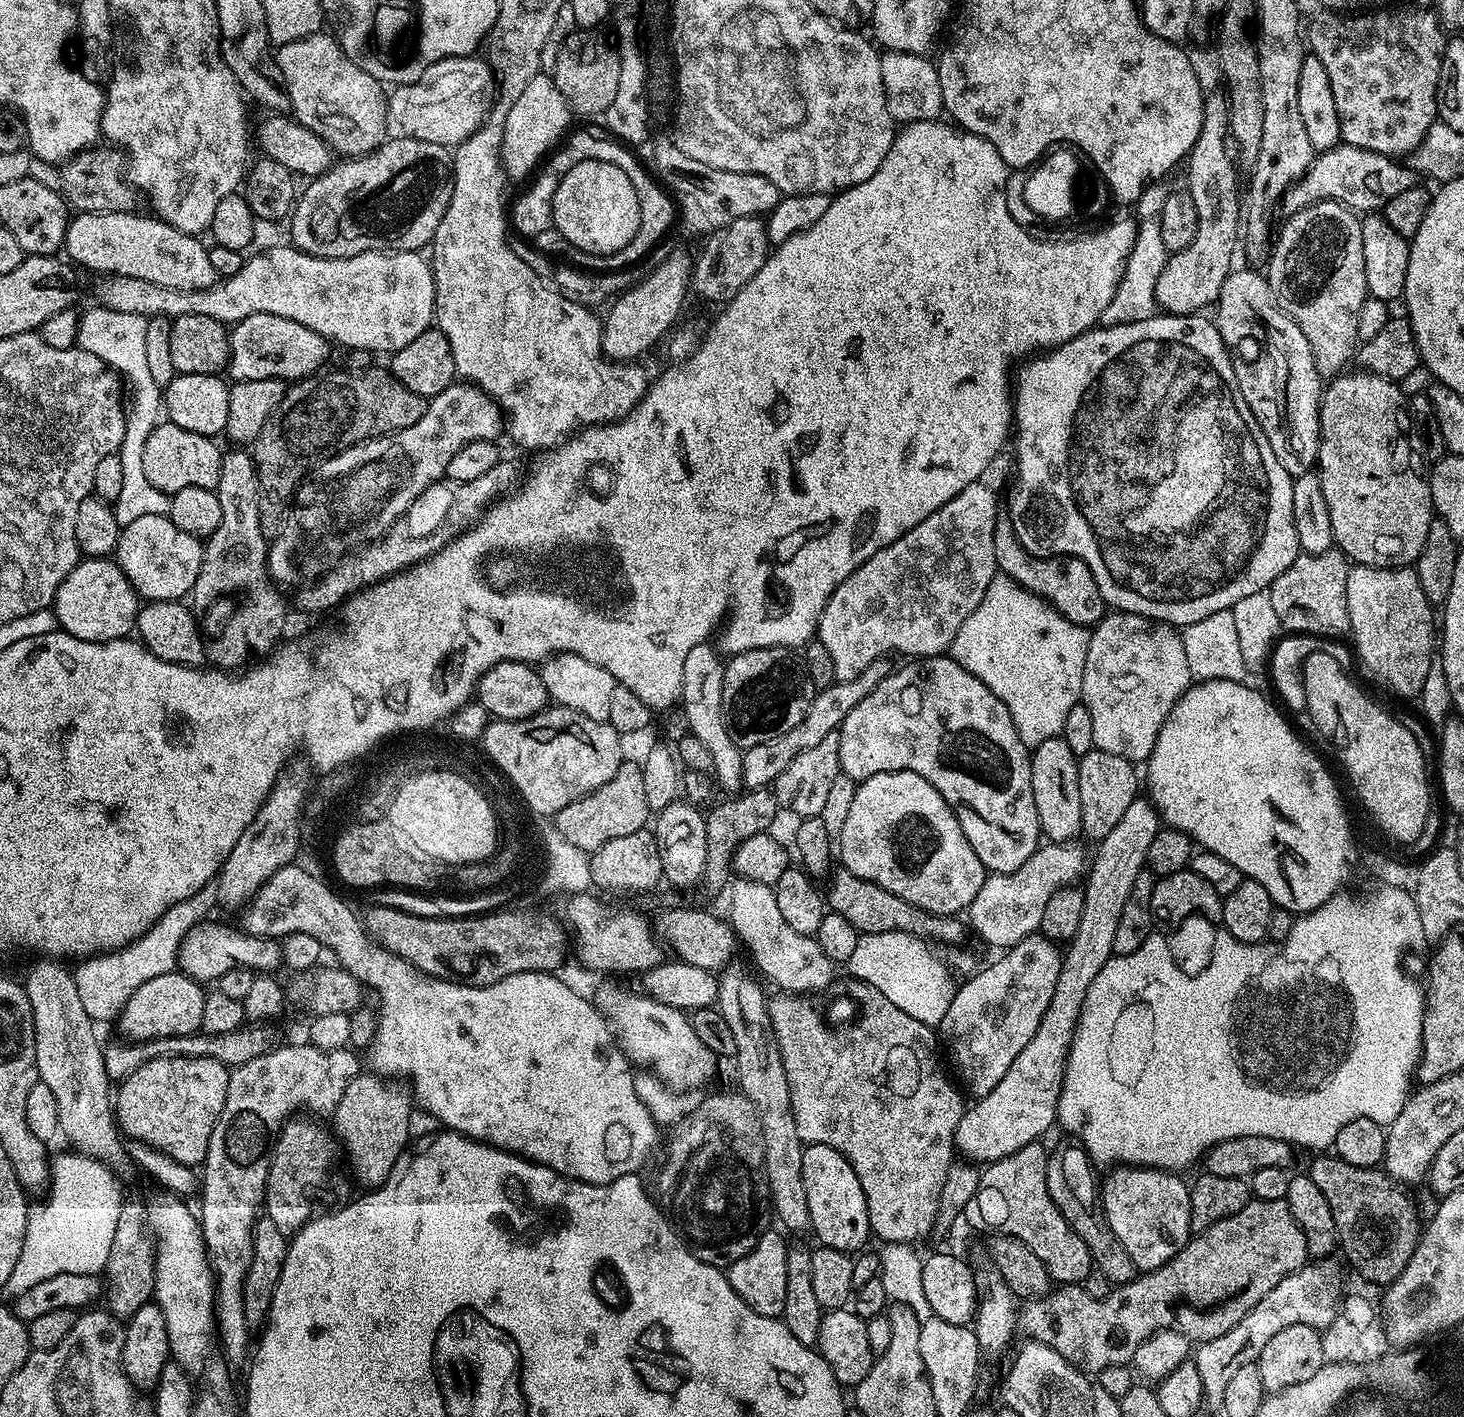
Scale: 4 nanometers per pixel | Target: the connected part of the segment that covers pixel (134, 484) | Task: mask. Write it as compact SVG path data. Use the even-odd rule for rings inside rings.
M103 306L95 307L80 316L76 344L113 368L122 377L127 391L128 388L132 391L132 404L130 400L130 407L124 418L126 434L118 453L122 462L122 491L114 501L116 517L123 526L134 522L134 518L142 518L142 514L166 516L170 510L171 495L150 486L150 478L146 478L146 470L142 468L142 454L146 454L146 438L150 438L162 416L162 388L154 382L154 378L150 378L150 366L146 362L148 320L143 316L122 314L118 310L110 310Z

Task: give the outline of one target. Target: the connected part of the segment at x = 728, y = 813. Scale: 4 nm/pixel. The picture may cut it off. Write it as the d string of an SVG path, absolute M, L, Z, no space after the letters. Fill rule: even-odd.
M748 790L745 796L736 796L733 800L724 800L706 816L707 862L704 867L703 883L712 890L720 890L729 883L732 876L732 860L738 846L754 834L767 832L773 826L778 813L775 795L768 790Z

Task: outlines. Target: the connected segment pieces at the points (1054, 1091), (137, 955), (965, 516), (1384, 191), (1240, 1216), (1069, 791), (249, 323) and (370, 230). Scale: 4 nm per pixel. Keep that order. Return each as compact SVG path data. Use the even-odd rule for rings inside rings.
M1137 798L1122 813L1114 830L1095 845L1096 857L1093 860L1091 857L1082 884L1082 918L1078 921L1078 930L1074 930L1063 949L1054 998L1050 998L1050 1006L1046 1006L1034 1038L1030 1038L1022 1054L1014 1058L1002 1082L998 1082L990 1094L979 1097L973 1103L976 1105L973 1108L971 1105L958 1122L954 1148L961 1157L976 1162L1001 1160L1022 1150L1022 1146L1037 1143L1040 1135L1057 1123L1056 1107L1064 1081L1064 1065L1068 1063L1072 1032L1082 1014L1082 1002L1086 1002L1086 990L1090 990L1098 970L1102 970L1114 954L1114 934L1122 918L1122 906L1126 906L1126 898L1130 898L1134 878L1145 871L1150 842L1154 842L1154 834L1158 834L1161 827L1160 813L1152 807L1151 800Z
M216 884L202 886L198 894L190 894L190 898L182 898L166 914L162 914L146 934L142 934L134 942L106 952L90 956L79 961L74 968L78 998L82 998L82 1007L94 1014L97 1021L112 1020L119 1017L125 1002L150 978L158 974L175 972L180 959L180 943L196 924L207 921L212 907L217 907Z
M977 482L966 486L946 506L926 518L914 530L902 534L890 546L878 550L846 582L830 594L826 610L820 619L818 638L834 661L837 681L858 678L868 666L881 658L891 657L891 652L901 652L904 658L942 656L951 649L958 626L978 610L986 586L998 574L994 558L994 530L996 529L996 496Z
M1341 142L1335 148L1327 148L1319 153L1303 178L1291 184L1284 192L1283 211L1285 208L1285 213L1291 214L1311 204L1333 200L1346 205L1357 214L1379 213L1390 198L1402 194L1402 190L1417 187L1417 169L1411 166L1403 168L1400 164L1403 163L1399 159Z
M1252 1198L1242 1210L1238 1210L1238 1214L1222 1218L1222 1222L1214 1222L1214 1226L1195 1233L1184 1249L1161 1268L1137 1275L1129 1284L1113 1287L1106 1298L1090 1298L1080 1284L1065 1284L1053 1287L1045 1296L1027 1301L1019 1309L1018 1328L1021 1333L1025 1332L1028 1340L1050 1345L1079 1371L1099 1374L1106 1366L1128 1364L1134 1350L1138 1350L1138 1346L1155 1332L1177 1332L1192 1342L1213 1340L1226 1334L1226 1330L1242 1322L1244 1315L1258 1306L1258 1302L1282 1282L1282 1278L1297 1272L1309 1260L1306 1236L1290 1214L1288 1201L1266 1202Z
M1063 735L1046 738L1039 746L1031 749L1032 789L1034 806L1038 806L1040 831L1051 843L1066 844L1081 835L1082 797L1078 794L1078 758L1066 746Z
M250 314L242 318L231 329L228 344L226 372L232 375L233 381L262 378L285 382L302 380L317 375L325 367L323 364L327 362L333 348L322 334L302 326L302 322L278 318L278 314Z
M403 134L397 135L397 137L397 140L392 140L393 138L385 139L384 143L379 148L374 149L373 152L355 158L341 159L321 176L309 179L305 183L308 184L305 188L303 185L296 206L290 213L290 225L292 224L291 247L297 248L299 252L313 252L317 256L324 256L328 260L333 260L334 258L357 256L363 252L420 252L424 250L424 247L427 249L431 245L434 234L438 230L438 222L442 222L442 214L446 214L446 206L450 206L454 156L443 144L422 142L421 140L415 140L413 136Z

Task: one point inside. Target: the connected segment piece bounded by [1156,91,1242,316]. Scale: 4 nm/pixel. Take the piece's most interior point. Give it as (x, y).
(1192, 278)

